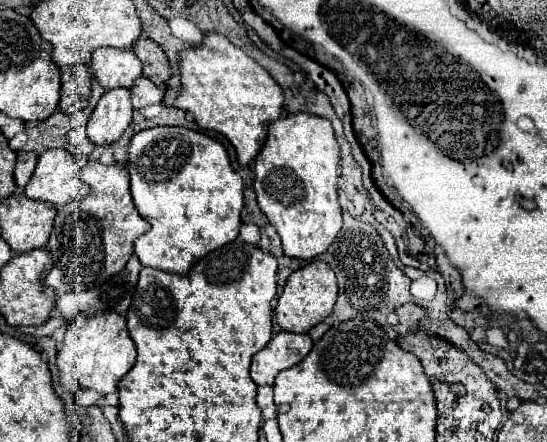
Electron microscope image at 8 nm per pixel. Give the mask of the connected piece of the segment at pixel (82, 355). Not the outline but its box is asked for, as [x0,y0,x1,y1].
[57,312,135,396]

